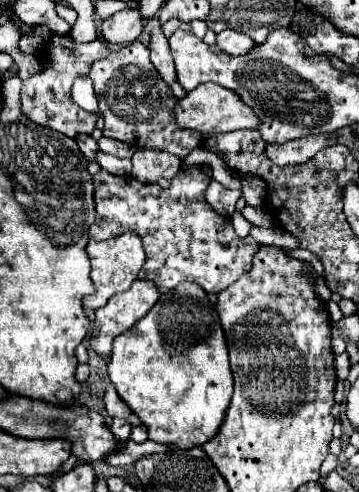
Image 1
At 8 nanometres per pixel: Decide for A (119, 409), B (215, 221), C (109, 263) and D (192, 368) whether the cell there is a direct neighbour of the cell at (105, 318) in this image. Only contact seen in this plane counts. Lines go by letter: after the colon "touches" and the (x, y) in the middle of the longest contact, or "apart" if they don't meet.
A: apart
B: touches (152, 282)
C: touches (116, 293)
D: touches (134, 325)

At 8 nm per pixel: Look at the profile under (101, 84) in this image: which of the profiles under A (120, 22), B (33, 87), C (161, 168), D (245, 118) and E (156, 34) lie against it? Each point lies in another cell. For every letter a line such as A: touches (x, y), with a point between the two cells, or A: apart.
A: touches (125, 45)
B: touches (98, 58)
C: touches (160, 150)
D: touches (179, 126)
E: touches (156, 68)

